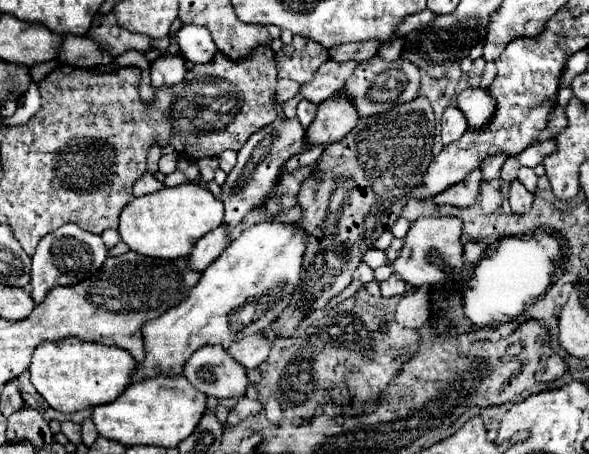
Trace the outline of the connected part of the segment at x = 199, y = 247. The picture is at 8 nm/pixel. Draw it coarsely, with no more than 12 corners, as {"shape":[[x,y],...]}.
{"shape":[[223,226],[203,236],[187,258],[189,268],[203,272],[225,250]]}

